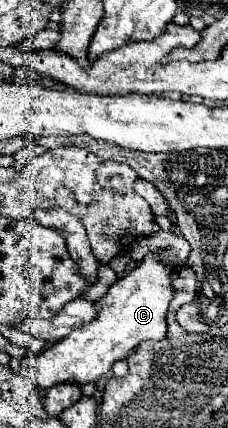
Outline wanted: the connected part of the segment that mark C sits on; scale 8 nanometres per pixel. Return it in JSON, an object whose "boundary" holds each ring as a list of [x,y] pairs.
{"boundary":[[[146,254],[134,270],[112,284],[108,294],[94,302],[98,310],[92,322],[84,322],[44,352],[26,354],[20,362],[18,374],[42,390],[56,384],[84,386],[106,376],[112,364],[116,360],[124,360],[140,342],[162,340],[166,336],[166,310],[170,298],[174,296],[170,286],[170,270],[172,268],[162,268],[162,262],[156,262],[156,254]]]}

